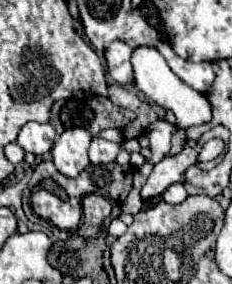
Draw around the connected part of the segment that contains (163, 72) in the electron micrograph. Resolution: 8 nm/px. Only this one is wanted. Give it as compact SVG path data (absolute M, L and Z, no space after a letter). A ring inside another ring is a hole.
M139 47L133 51L131 63L133 63L133 71L135 71L135 85L139 87L139 91L143 95L147 95L149 99L153 99L157 105L161 105L163 109L173 111L177 117L177 127L187 129L187 127L203 125L203 123L211 121L211 105L209 105L207 97L203 93L195 91L185 81L181 81L171 71L171 67L167 67L167 61L163 59L163 55L159 51L155 51L151 47Z

